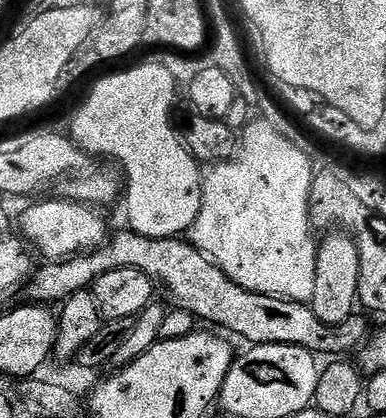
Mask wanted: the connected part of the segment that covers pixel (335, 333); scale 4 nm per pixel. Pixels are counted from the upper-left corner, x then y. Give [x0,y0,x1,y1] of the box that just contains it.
[27,230,370,358]

